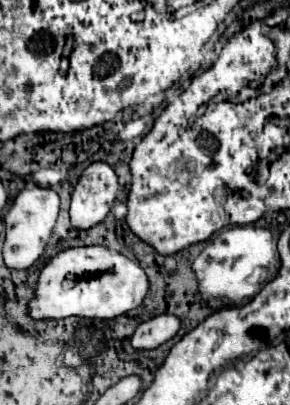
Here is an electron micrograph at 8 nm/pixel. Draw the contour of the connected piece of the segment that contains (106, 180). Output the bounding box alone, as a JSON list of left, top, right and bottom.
[70,163,118,229]

